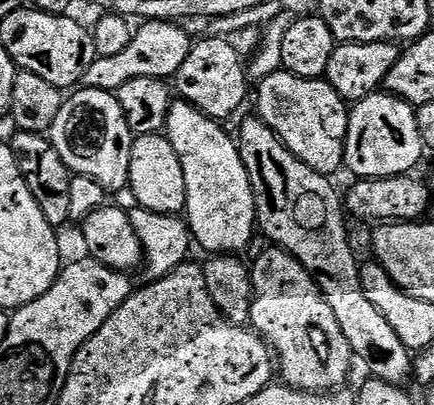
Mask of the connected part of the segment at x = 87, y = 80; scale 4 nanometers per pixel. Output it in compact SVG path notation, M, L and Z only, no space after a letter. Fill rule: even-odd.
M144 20L140 29L136 28L131 34L131 42L117 55L108 57L96 56L95 62L85 71L82 84L89 89L105 89L117 91L129 79L138 77L174 78L176 71L185 63L193 44L190 37L182 28L182 24L173 21L149 21Z

